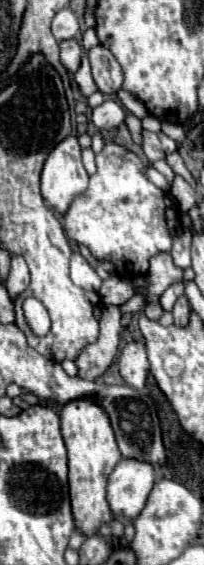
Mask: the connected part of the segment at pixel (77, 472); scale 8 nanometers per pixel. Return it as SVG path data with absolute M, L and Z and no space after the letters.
M81 397L61 405L59 419L61 435L69 455L69 495L75 525L77 529L83 529L83 533L93 535L103 523L109 523L113 519L113 513L105 499L105 487L109 473L123 455L119 453L109 415L105 407L99 405L97 397Z

